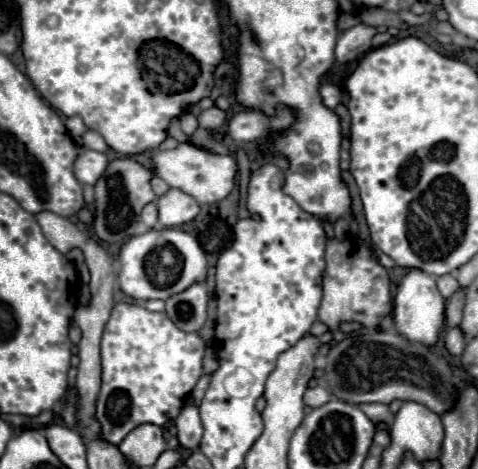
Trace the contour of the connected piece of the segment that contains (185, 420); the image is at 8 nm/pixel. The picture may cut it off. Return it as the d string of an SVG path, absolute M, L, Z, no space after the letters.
M185 406L181 410L181 414L177 416L175 422L179 434L179 444L185 450L197 450L201 436L203 436L203 426L201 426L201 418L199 418L199 410L195 406Z

